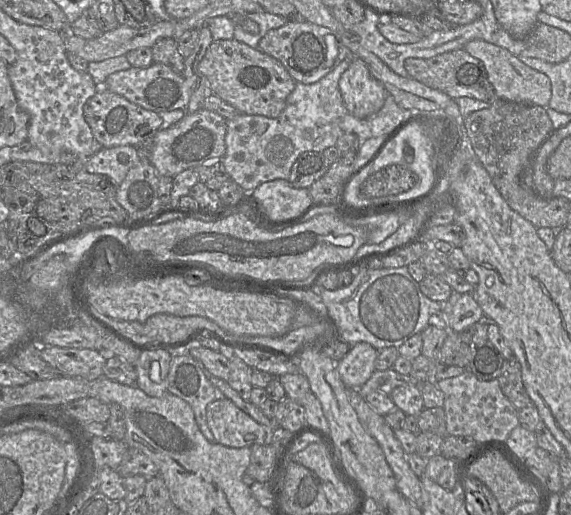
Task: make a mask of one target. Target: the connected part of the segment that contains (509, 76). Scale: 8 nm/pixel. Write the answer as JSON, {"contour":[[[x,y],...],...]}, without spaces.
{"contour":[[[472,40],[465,45],[464,50],[483,63],[497,98],[544,108],[548,106],[551,99],[551,83],[544,73],[527,66],[505,48],[484,40]]]}

